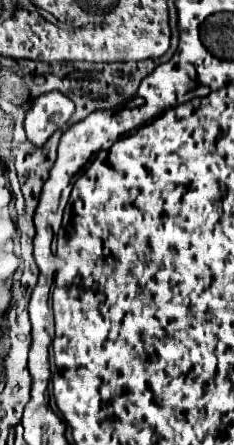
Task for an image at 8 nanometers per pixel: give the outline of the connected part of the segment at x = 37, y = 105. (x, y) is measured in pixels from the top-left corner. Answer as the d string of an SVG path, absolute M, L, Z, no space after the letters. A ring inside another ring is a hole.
M61 92L41 94L41 98L33 100L31 110L27 112L27 118L25 118L27 140L33 146L41 148L55 130L67 124L73 110L75 110L73 102Z

